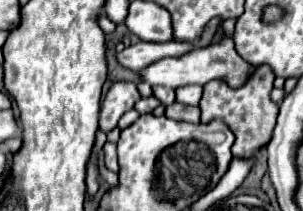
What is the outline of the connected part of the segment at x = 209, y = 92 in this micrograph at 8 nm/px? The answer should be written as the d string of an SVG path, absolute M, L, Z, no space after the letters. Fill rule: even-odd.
M258 66L254 78L250 78L250 82L242 86L242 90L230 90L224 82L208 82L204 86L204 94L200 100L202 122L220 118L234 130L236 134L234 156L240 158L257 156L271 140L280 108L280 105L272 102L270 98L272 88L274 88L274 72L268 66Z

